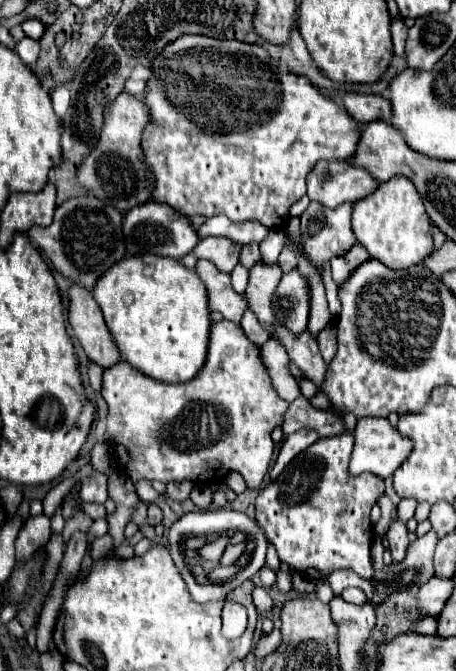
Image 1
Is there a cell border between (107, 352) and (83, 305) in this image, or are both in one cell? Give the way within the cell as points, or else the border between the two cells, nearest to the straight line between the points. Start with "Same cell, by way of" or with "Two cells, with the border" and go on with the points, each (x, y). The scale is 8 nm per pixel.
Same cell, by way of (105, 347), (85, 321)

